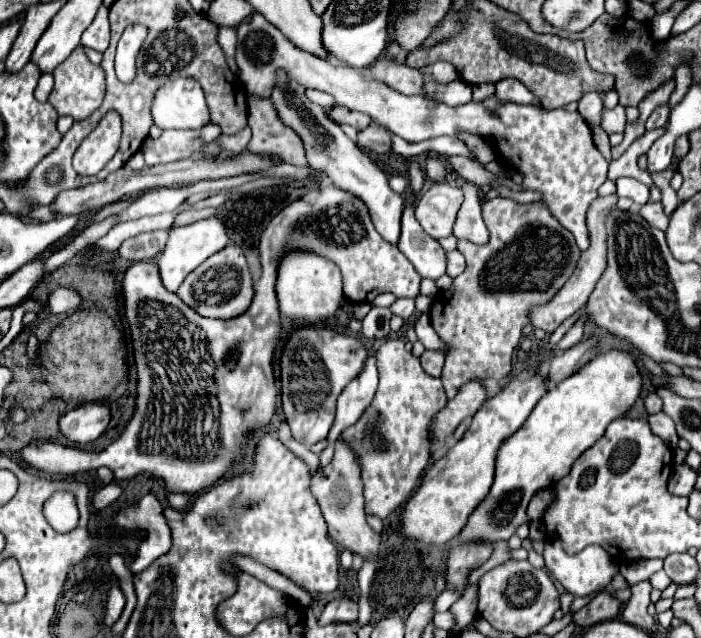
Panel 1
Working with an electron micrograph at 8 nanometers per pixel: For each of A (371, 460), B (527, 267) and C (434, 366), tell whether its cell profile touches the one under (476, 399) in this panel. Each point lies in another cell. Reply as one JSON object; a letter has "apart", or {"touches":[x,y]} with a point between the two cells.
{"A":{"touches":[428,429]},"B":{"touches":[462,385]},"C":"apart"}

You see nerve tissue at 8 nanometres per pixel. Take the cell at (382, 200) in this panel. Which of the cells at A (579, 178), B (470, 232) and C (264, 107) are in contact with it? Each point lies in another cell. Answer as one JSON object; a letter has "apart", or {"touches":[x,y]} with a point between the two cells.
{"A":{"touches":[287,78]},"B":"apart","C":{"touches":[292,129]}}

